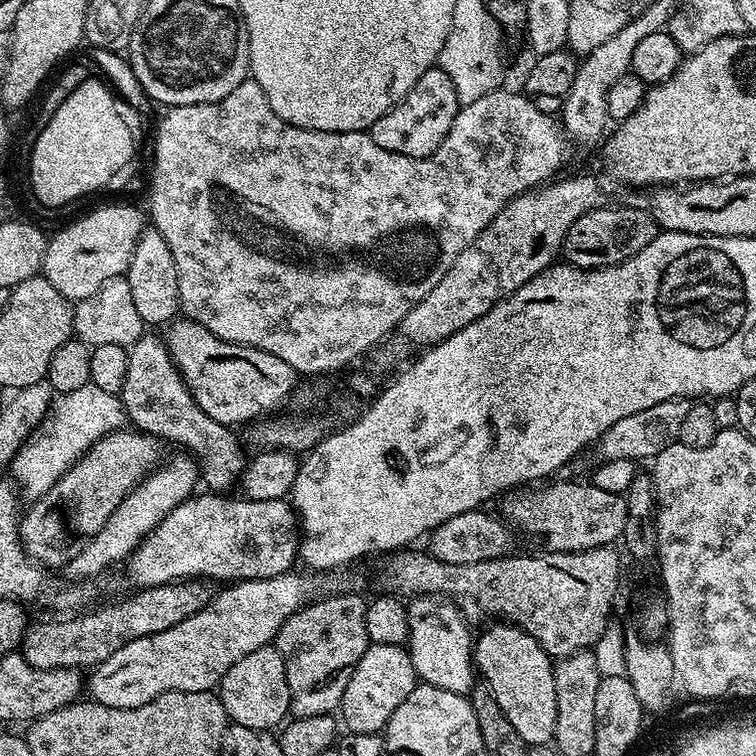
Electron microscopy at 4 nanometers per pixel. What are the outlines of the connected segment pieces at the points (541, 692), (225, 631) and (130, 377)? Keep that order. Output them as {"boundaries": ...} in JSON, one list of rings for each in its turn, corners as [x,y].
{"boundaries":[[[[492,622],[474,640],[474,668],[483,683],[494,694],[502,714],[510,718],[510,726],[522,734],[530,746],[551,745],[556,729],[554,698],[554,660],[529,632],[507,622]]],[[[345,566],[331,570],[289,570],[278,574],[274,578],[258,578],[257,580],[241,580],[229,583],[213,595],[212,601],[198,614],[190,614],[186,622],[178,622],[178,626],[170,626],[170,630],[162,630],[158,634],[150,634],[142,638],[134,638],[122,650],[110,654],[106,662],[97,664],[91,669],[86,680],[86,692],[91,699],[102,706],[115,708],[133,708],[146,706],[154,698],[167,692],[210,692],[219,685],[220,679],[238,662],[238,658],[246,658],[246,654],[254,654],[254,650],[269,647],[275,641],[278,630],[298,609],[305,604],[312,604],[315,600],[322,600],[326,596],[341,596],[347,592],[363,593],[364,576],[359,567]]],[[[145,334],[129,347],[126,379],[118,395],[123,402],[125,417],[137,431],[164,442],[185,442],[194,448],[201,481],[209,491],[226,494],[237,487],[248,461],[246,455],[231,433],[233,431],[210,418],[194,401],[161,337]]]]}

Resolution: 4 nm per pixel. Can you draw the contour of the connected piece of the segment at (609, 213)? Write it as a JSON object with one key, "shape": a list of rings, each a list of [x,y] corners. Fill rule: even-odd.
{"shape":[[[605,206],[588,211],[570,226],[564,239],[562,256],[567,263],[576,268],[609,268],[630,259],[642,246],[650,246],[660,231],[653,216],[644,208],[621,206]]]}

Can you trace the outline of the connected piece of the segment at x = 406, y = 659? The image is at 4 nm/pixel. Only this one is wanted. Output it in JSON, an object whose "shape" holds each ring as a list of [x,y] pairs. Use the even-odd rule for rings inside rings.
{"shape":[[[369,643],[366,654],[354,666],[354,674],[350,674],[350,682],[346,682],[346,690],[340,699],[339,719],[348,727],[349,733],[370,734],[383,733],[390,722],[390,714],[402,706],[404,699],[410,695],[418,683],[414,670],[414,662],[410,662],[410,654],[404,646],[382,646]]]}

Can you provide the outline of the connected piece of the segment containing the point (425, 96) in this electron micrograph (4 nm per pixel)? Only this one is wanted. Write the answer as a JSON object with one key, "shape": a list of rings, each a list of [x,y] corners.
{"shape":[[[433,66],[429,72],[422,74],[418,82],[390,111],[382,114],[378,122],[370,129],[370,134],[382,150],[390,150],[394,154],[402,154],[410,158],[426,158],[442,146],[446,134],[450,134],[450,126],[454,126],[456,113],[460,111],[461,105],[454,94],[454,85],[450,78],[439,66]]]}

